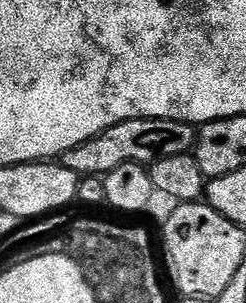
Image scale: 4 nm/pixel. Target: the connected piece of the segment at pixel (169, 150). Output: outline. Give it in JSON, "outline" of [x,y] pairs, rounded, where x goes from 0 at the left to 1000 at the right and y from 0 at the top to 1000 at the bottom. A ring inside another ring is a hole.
{"outline":[[[585,386],[488,399],[488,413],[455,413],[455,426],[423,426],[390,452],[341,465],[341,479],[309,479],[309,492],[276,492],[276,505],[244,515],[260,558],[293,558],[293,571],[337,584],[394,578],[427,584],[455,558],[488,558],[488,545],[573,538],[606,545],[667,518],[715,518],[785,502],[797,432],[748,399]]]}

